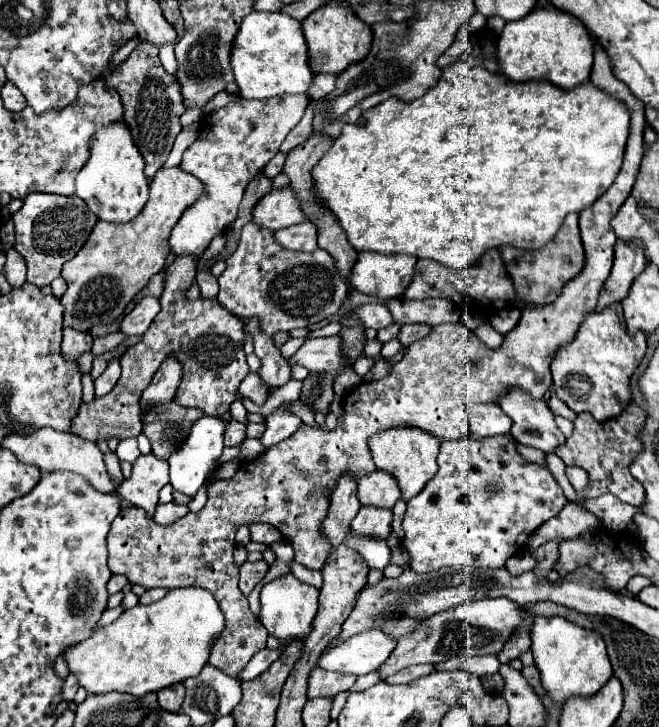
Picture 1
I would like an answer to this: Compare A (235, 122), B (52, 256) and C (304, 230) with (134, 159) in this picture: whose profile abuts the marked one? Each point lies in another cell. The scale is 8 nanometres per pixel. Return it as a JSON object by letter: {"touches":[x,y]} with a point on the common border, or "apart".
{"A":"apart","B":{"touches":[87,206]},"C":"apart"}

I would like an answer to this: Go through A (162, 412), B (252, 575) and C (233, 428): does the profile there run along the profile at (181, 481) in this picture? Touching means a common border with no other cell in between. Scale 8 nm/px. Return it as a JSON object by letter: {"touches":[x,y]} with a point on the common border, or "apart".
{"A":{"touches":[186,437]},"B":"apart","C":{"touches":[224,433]}}

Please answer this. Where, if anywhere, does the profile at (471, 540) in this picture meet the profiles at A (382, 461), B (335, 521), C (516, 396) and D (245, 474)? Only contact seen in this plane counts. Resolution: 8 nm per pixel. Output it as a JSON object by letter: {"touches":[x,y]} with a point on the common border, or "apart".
{"A":{"touches":[432,477]},"B":"apart","C":{"touches":[513,438]},"D":{"touches":[454,439]}}

